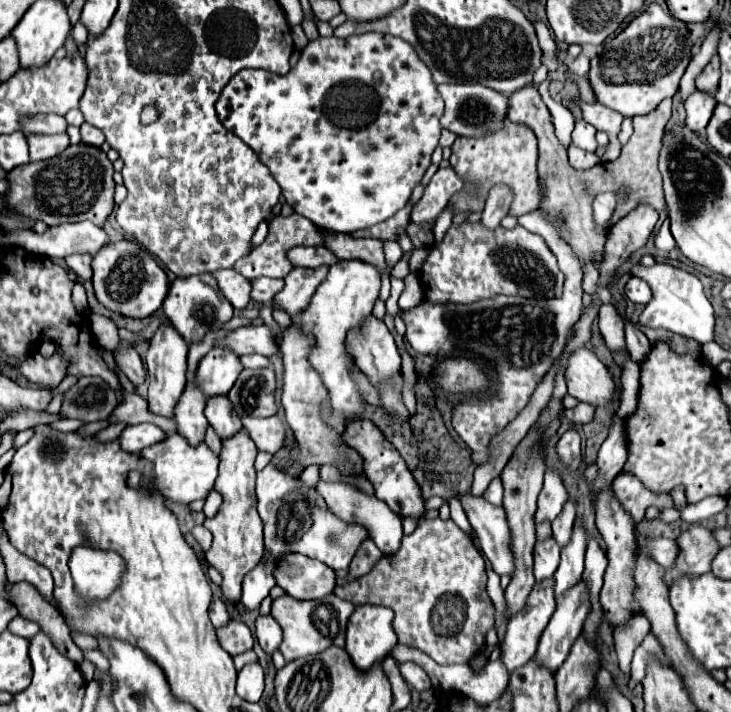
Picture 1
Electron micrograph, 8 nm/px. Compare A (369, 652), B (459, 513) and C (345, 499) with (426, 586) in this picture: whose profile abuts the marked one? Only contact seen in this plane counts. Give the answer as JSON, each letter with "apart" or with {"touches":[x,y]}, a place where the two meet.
{"A":{"touches":[384,606]},"B":{"touches":[461,528]},"C":{"touches":[398,547]}}

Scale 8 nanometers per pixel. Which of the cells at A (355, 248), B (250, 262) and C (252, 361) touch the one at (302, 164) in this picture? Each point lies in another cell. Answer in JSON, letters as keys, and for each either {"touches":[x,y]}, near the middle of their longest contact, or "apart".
{"A":{"touches":[341,232]},"B":{"touches":[314,223]},"C":"apart"}

